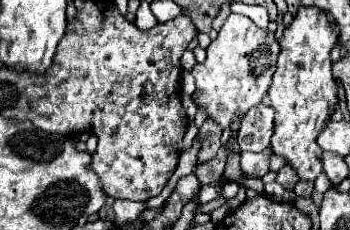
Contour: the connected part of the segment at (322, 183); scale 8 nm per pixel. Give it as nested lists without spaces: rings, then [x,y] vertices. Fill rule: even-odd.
[[[324,173],[318,175],[318,179],[314,181],[314,191],[312,191],[312,201],[314,201],[316,207],[320,207],[322,197],[324,197],[324,193],[326,193],[330,187],[332,187],[332,183],[328,181],[328,177],[324,177]]]

